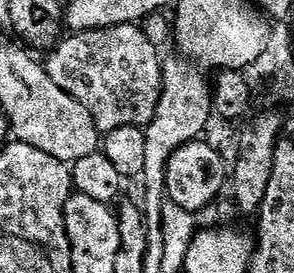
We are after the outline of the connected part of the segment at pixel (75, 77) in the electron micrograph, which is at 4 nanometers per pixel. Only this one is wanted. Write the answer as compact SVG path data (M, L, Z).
M123 24L65 35L55 49L47 53L46 67L57 86L62 86L66 94L70 94L78 102L82 102L86 110L90 110L101 133L107 134L122 126L145 129L158 110L164 85L164 64L156 52L159 52L157 45L153 44L150 38L146 38L143 27Z

